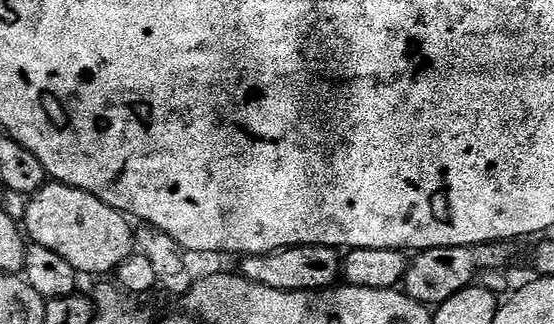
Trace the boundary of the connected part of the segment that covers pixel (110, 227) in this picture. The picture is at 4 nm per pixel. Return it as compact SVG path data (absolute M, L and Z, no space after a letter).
M48 181L40 191L35 192L27 199L25 231L29 239L29 234L31 234L30 242L57 253L58 257L67 261L72 269L83 277L84 275L103 275L99 277L107 277L107 274L110 276L118 270L127 258L136 254L136 232L133 228L131 229L131 226L133 226L132 220L122 211L105 205L105 201L93 197L93 193L85 193L81 189L70 187L64 183Z

